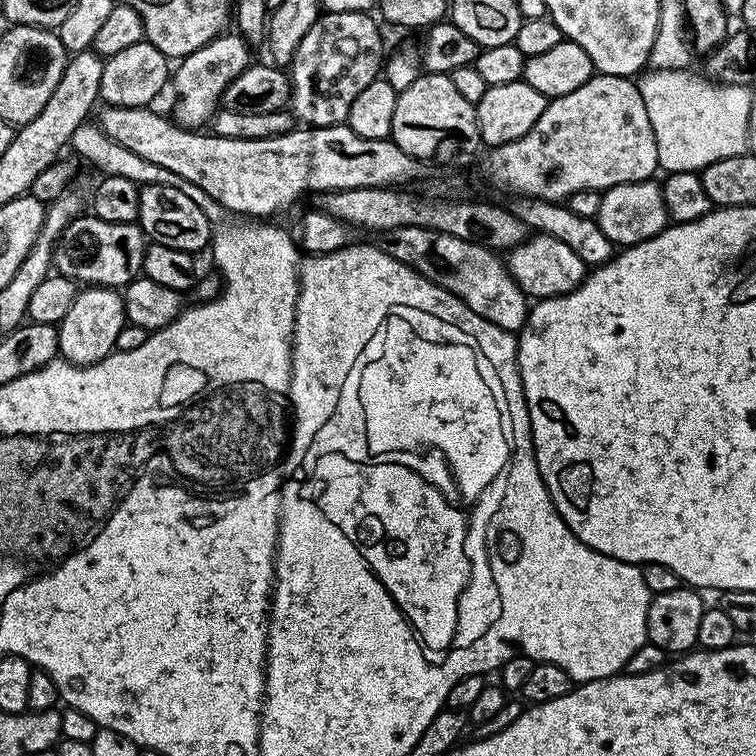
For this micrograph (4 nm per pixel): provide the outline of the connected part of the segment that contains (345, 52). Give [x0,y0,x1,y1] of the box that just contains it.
[290,11,386,128]

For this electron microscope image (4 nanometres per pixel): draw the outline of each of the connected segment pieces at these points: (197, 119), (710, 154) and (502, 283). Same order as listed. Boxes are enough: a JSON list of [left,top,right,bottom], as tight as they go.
[[174,31,253,130],[637,69,754,173],[378,226,529,334]]

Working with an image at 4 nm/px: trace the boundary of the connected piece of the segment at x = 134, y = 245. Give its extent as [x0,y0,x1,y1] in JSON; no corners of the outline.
[52,214,146,290]

